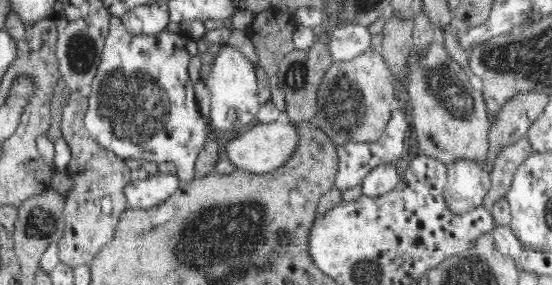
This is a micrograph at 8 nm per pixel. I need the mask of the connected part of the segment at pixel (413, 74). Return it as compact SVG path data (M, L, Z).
M436 38L423 57L412 57L409 61L407 73L407 89L412 106L412 125L415 127L419 149L422 154L437 160L445 165L453 164L458 160L469 160L475 164L483 164L489 156L489 116L482 93L473 88L469 82L468 72L463 70L451 58L440 38Z

